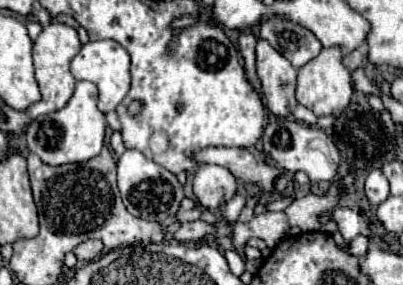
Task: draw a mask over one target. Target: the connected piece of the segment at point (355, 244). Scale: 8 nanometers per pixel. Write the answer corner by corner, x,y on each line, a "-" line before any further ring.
335,232
333,234
333,240
335,240
335,244
339,246
339,248
343,248
345,252
349,252
349,254
353,254
353,256
359,256
359,258
363,258
365,254
367,254
367,246
369,246
369,240
365,238
365,236
357,236
353,242
341,242
341,234
339,232

